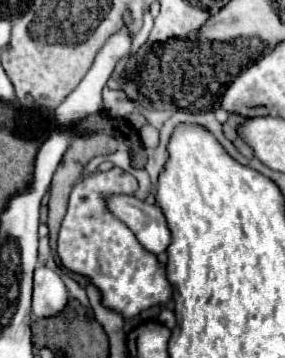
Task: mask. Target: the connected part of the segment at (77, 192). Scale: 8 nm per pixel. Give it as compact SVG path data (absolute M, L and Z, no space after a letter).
M122 168L92 172L76 182L70 194L68 212L62 220L56 252L66 270L86 276L100 290L100 304L122 318L134 318L142 310L166 304L172 298L172 286L158 258L142 248L132 230L110 214L106 196L134 194L138 180Z

